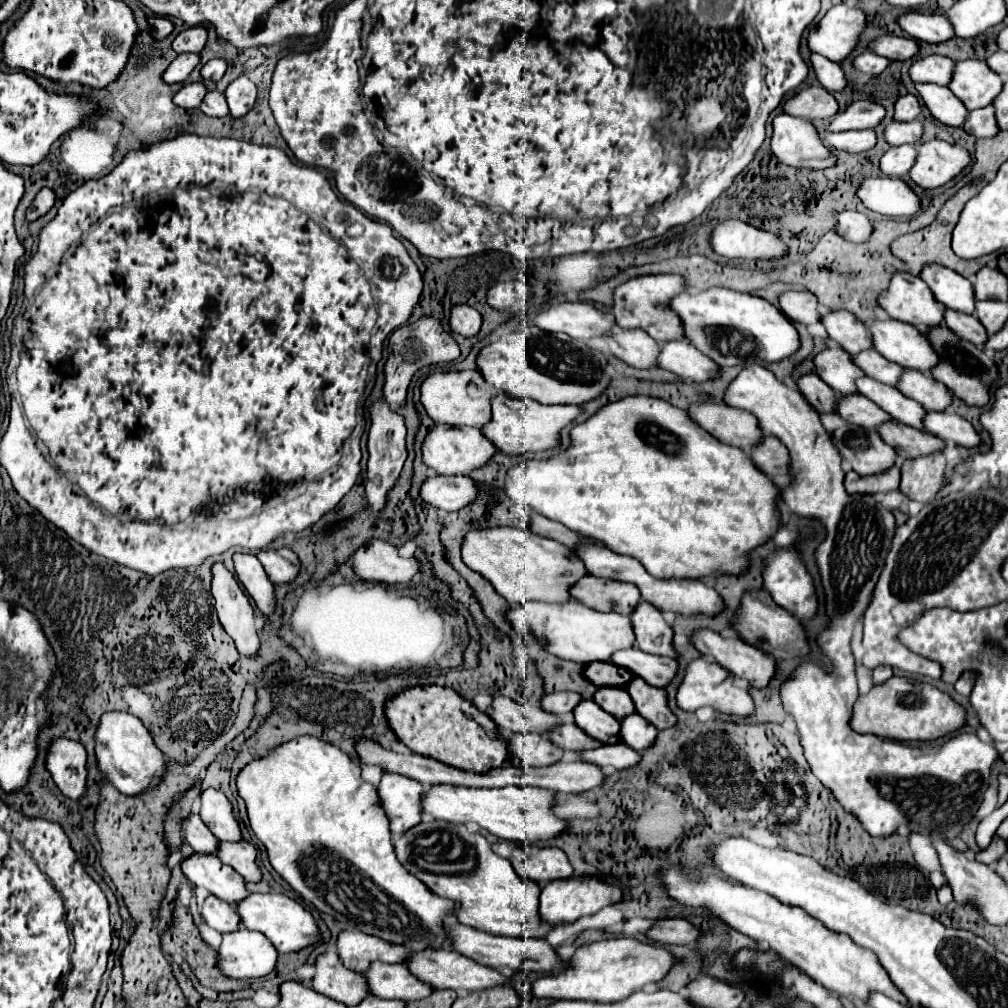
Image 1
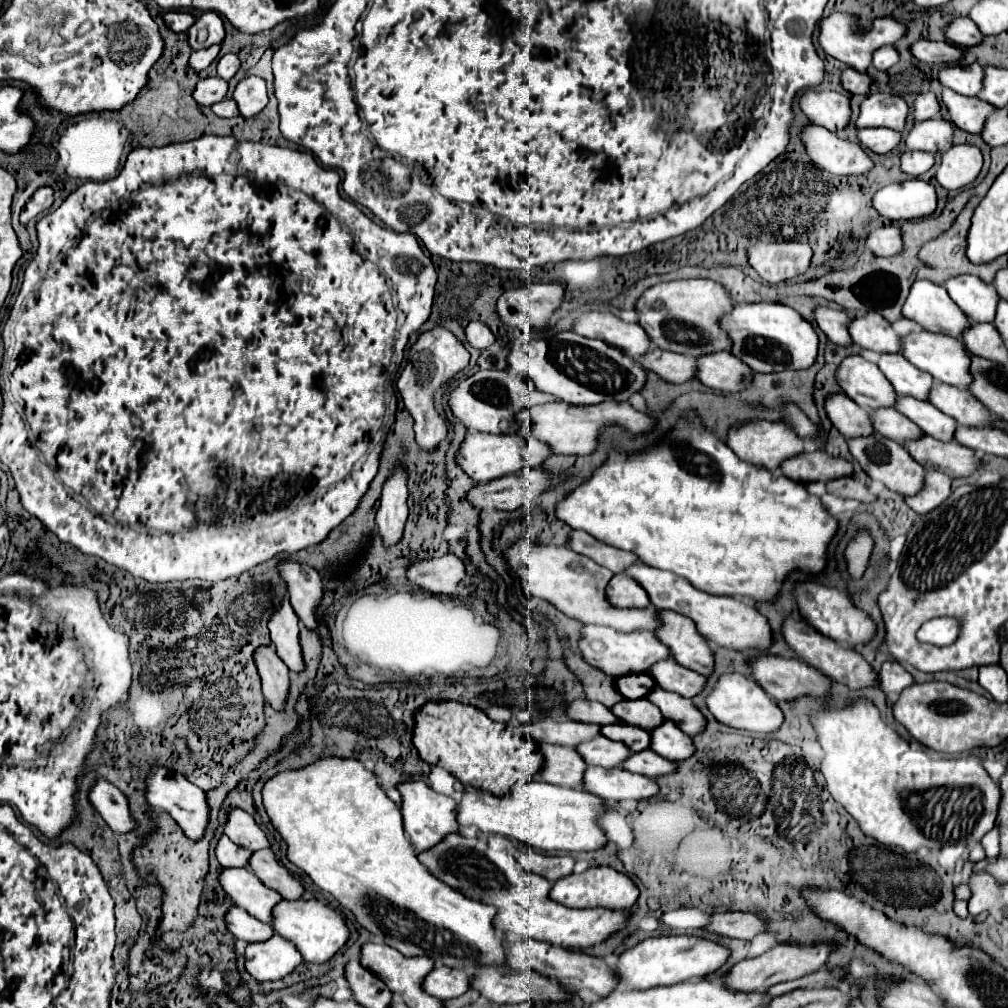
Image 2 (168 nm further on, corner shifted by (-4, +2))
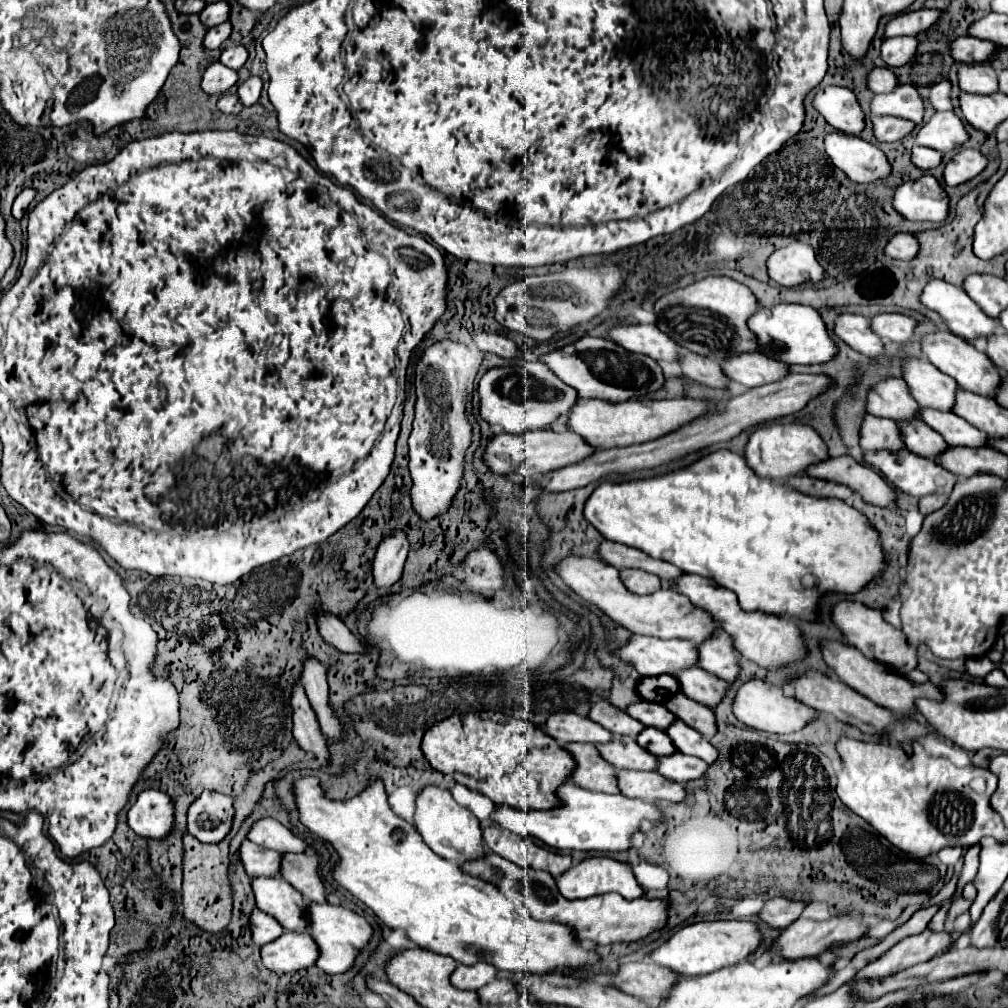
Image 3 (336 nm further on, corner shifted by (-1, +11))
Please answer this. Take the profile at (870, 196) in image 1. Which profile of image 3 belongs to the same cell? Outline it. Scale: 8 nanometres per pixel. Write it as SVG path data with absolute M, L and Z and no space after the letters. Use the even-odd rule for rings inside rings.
M933 176L901 184L893 202L907 220L941 224L949 216L949 196Z

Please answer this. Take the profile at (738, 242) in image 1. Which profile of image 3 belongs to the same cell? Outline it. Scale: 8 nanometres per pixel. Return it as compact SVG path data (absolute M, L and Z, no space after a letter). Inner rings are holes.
M797 242L773 252L767 260L767 268L769 278L785 288L793 288L803 282L821 282L825 278L825 270L815 260L813 248Z

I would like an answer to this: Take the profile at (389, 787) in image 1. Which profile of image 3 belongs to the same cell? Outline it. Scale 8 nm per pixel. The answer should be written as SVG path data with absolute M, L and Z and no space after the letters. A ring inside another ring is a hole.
M427 786L417 796L417 812L415 812L415 828L421 834L423 842L441 858L463 864L487 854L487 848L481 842L481 826L471 810L457 804L449 790Z

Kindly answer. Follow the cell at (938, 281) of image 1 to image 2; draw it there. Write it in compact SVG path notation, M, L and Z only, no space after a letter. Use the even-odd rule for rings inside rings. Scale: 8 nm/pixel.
M958 275L950 277L946 283L942 283L942 287L972 321L992 323L992 317L996 315L996 303L1000 299L992 285L974 275Z

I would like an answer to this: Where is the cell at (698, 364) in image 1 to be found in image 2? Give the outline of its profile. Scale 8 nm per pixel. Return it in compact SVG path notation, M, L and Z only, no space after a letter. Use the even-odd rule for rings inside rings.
M728 351L696 357L696 379L710 389L734 393L750 375L752 369L748 369L742 361L736 361L736 357L732 357Z

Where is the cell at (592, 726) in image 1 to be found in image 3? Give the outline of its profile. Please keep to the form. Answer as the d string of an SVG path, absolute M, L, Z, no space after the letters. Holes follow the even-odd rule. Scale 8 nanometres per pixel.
M645 728L641 732L641 736L637 736L637 742L641 748L645 748L647 752L655 754L655 756L671 756L673 752L677 752L673 740L667 736L667 732L657 730L657 728Z

